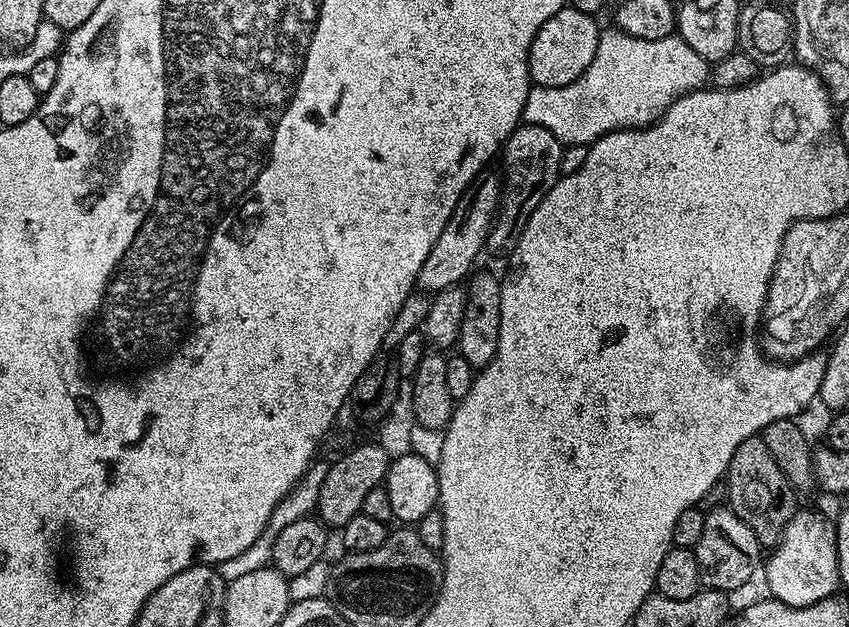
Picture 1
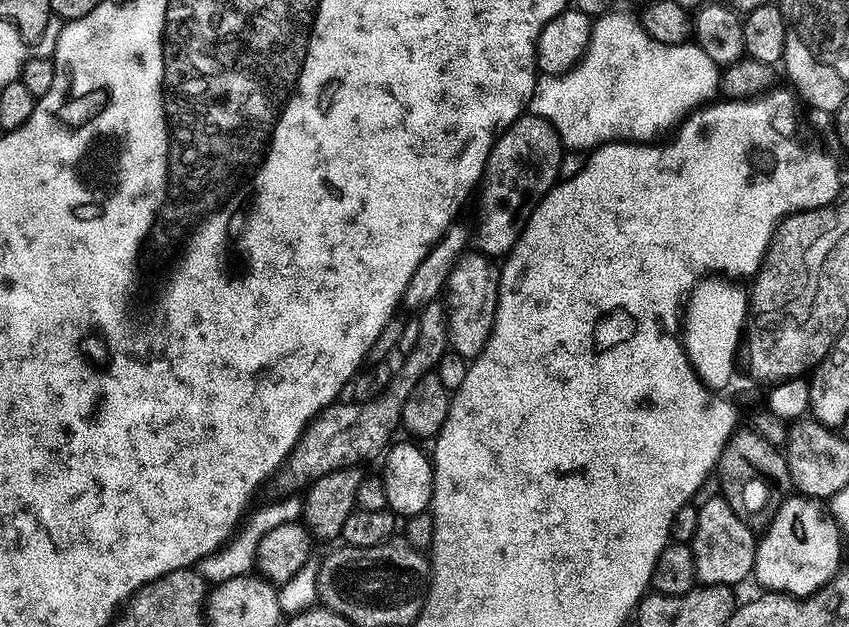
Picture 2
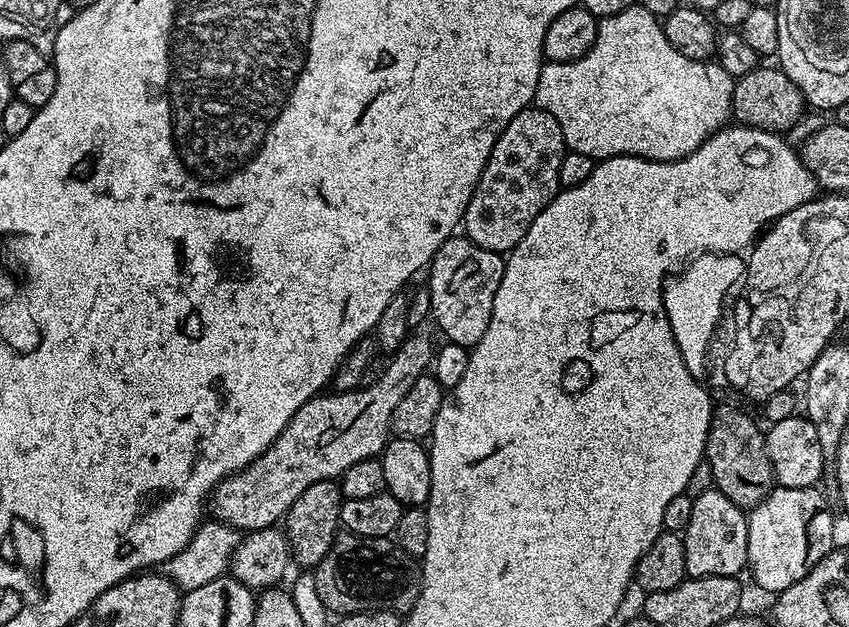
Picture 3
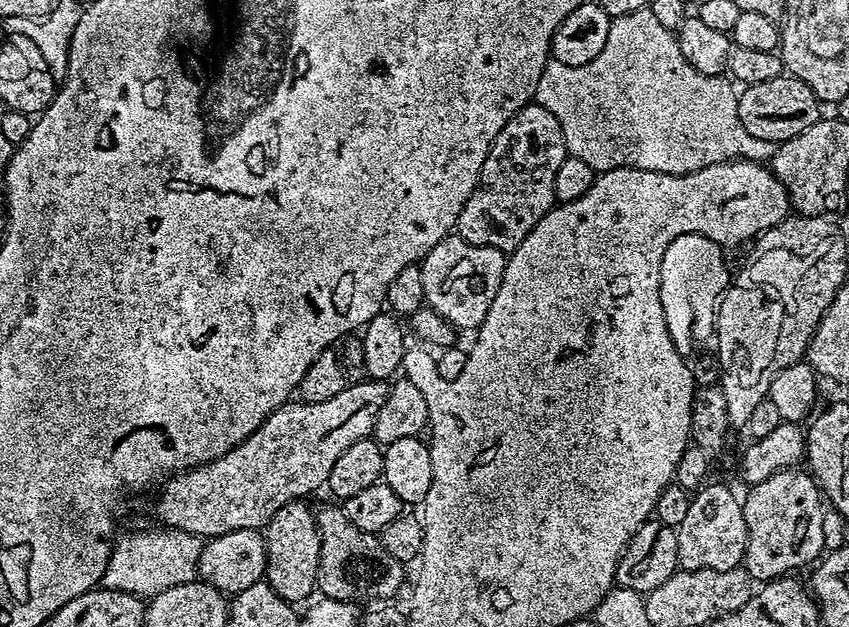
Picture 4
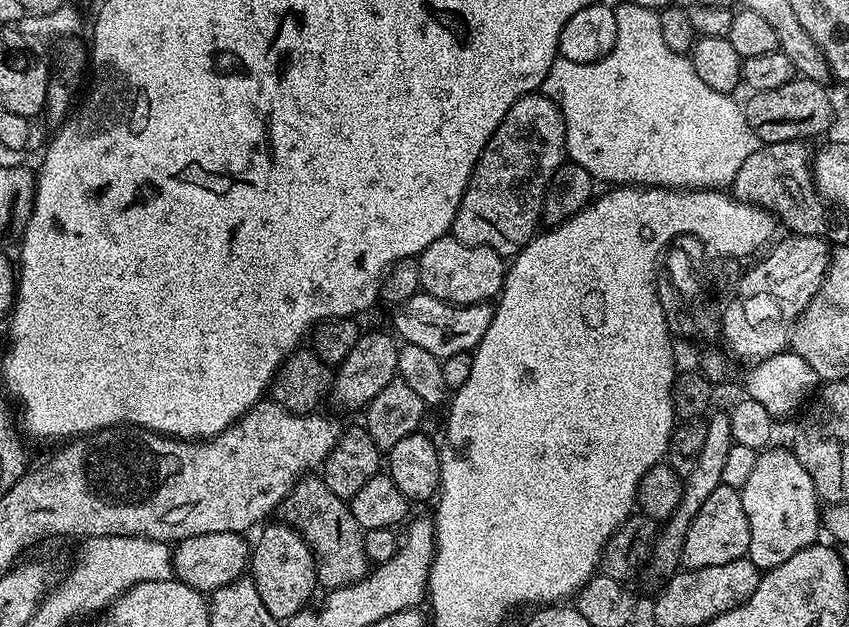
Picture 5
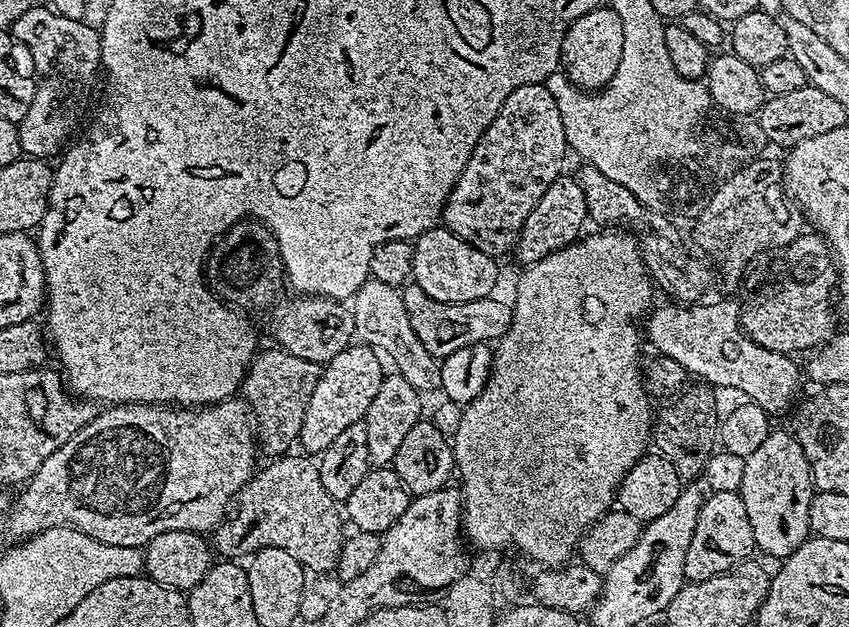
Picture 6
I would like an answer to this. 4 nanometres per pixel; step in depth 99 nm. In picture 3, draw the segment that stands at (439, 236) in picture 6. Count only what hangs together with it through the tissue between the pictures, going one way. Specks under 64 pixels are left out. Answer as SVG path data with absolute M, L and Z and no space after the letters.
M456 234L451 240L447 240L436 252L430 267L427 269L426 287L429 292L431 304L431 319L436 319L438 327L444 331L443 339L450 344L457 344L471 350L486 334L486 326L490 326L490 314L494 310L494 294L498 294L498 282L502 282L505 257L499 252L491 252L482 246L478 246L467 235Z

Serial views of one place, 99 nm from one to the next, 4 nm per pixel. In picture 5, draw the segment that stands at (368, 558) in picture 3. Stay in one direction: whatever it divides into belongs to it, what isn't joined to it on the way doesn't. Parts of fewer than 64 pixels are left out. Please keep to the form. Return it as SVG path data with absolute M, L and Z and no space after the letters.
M316 474L303 477L292 487L278 509L283 523L290 525L308 543L316 563L316 582L321 589L331 590L357 584L367 576L370 565L364 549L364 532L354 518L351 507Z

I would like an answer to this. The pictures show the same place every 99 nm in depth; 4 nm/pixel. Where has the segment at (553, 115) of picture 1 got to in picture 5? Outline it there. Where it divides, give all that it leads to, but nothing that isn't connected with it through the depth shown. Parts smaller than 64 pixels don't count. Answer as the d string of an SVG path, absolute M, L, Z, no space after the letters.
M624 2L618 6L615 5L614 11L616 37L612 49L602 59L589 64L575 64L563 58L556 59L550 66L542 85L543 95L556 103L556 109L560 111L564 119L564 151L567 159L573 164L582 166L582 170L591 174L593 181L605 180L605 185L608 186L643 186L677 190L727 189L738 174L738 170L742 170L742 162L746 162L746 158L750 158L750 154L754 154L754 150L758 150L761 145L754 130L748 128L743 107L739 103L736 105L729 93L710 90L710 86L706 86L706 82L702 82L702 78L698 78L698 74L694 74L691 59L687 55L670 50L670 46L666 46L666 41L662 39L662 22L657 9L634 6L630 2Z

